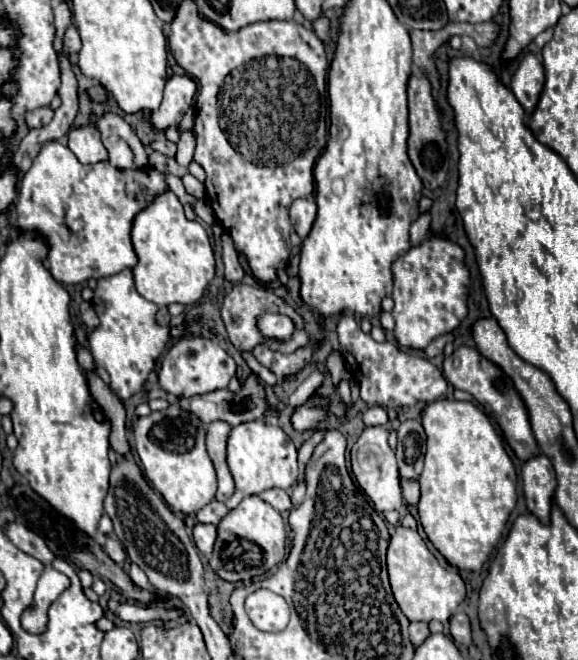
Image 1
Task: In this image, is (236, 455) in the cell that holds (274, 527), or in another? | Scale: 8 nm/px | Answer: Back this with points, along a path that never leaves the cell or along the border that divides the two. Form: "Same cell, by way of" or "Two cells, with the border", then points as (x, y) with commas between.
Two cells, with the border (229, 511), (236, 509), (239, 506), (239, 503), (241, 503), (241, 501), (245, 497), (250, 497), (253, 495), (259, 496)

